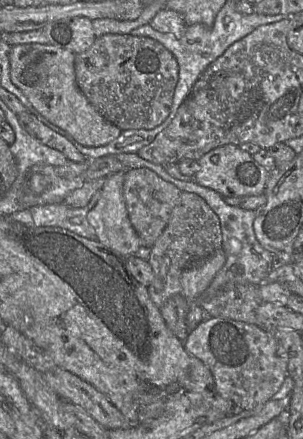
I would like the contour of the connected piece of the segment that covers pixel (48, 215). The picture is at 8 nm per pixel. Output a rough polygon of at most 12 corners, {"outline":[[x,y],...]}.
{"outline":[[101,198],[83,208],[48,204],[30,208],[37,227],[60,227],[96,240],[87,215]]}

